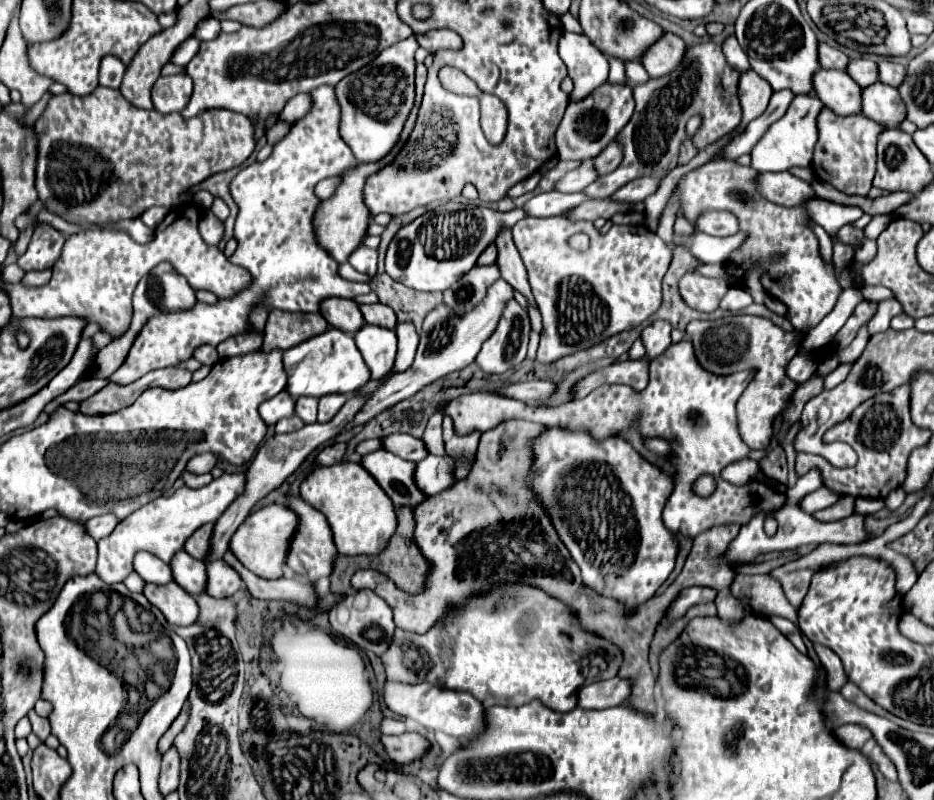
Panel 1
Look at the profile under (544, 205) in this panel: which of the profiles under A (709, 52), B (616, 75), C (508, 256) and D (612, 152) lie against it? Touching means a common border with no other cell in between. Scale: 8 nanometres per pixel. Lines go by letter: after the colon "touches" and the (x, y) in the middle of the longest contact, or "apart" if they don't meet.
A: touches (588, 195)
B: apart
C: apart
D: apart

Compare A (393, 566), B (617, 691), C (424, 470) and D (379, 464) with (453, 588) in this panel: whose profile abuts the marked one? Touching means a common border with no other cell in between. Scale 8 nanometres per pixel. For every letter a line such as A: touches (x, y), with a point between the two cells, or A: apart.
A: touches (420, 554)
B: touches (630, 685)
C: touches (442, 489)
D: touches (419, 502)

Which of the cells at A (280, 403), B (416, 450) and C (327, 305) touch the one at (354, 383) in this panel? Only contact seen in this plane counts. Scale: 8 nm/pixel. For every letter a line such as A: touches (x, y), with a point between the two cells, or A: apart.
A: touches (289, 394)
B: apart
C: touches (341, 330)

